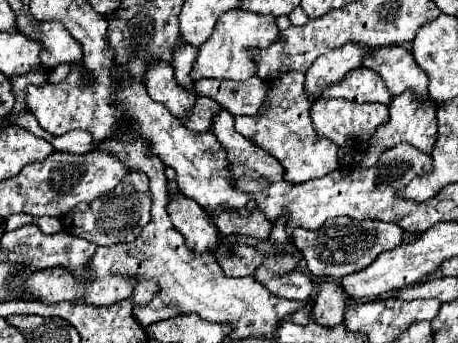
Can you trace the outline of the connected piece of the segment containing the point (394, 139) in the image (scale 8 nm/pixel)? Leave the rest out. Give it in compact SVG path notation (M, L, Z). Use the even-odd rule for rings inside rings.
M410 91L406 95L398 95L390 103L388 123L378 127L378 131L370 137L370 141L362 141L360 145L356 146L354 163L360 167L372 167L372 165L376 165L382 151L386 151L398 143L410 143L416 149L420 149L422 153L430 153L436 143L436 135L438 135L436 123L438 123L436 107L426 107L426 103L418 103L418 99L414 99L414 95L410 95Z

